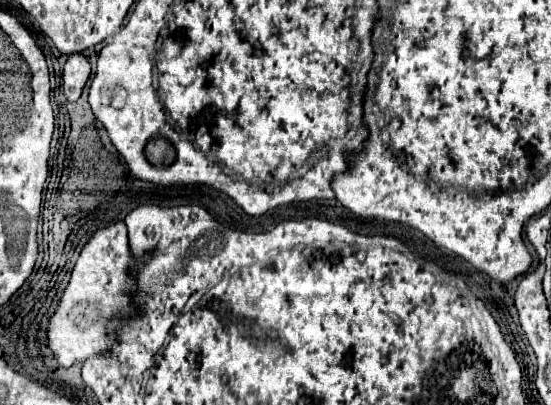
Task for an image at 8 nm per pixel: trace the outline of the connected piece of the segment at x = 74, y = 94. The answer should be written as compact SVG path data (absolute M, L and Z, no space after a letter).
M72 54L68 62L64 64L64 74L62 74L62 88L68 98L68 102L74 102L80 98L84 84L90 78L90 64L82 54Z

